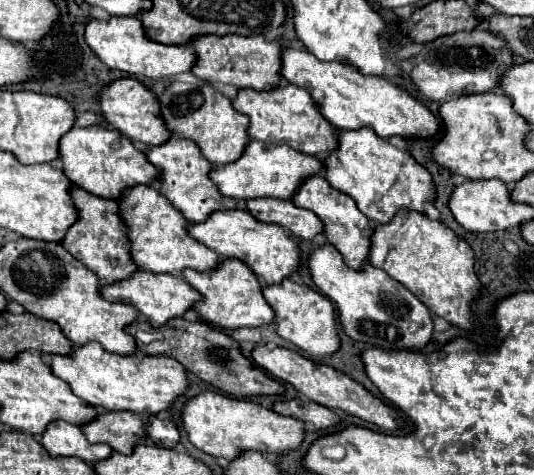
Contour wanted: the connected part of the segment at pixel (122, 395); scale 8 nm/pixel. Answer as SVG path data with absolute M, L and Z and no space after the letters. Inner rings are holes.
M95 342L83 346L71 346L71 354L55 354L49 358L53 372L67 380L71 390L93 406L105 410L129 410L135 414L157 414L167 410L171 402L185 392L187 376L185 368L169 356L143 356L137 354L113 354L103 350Z

